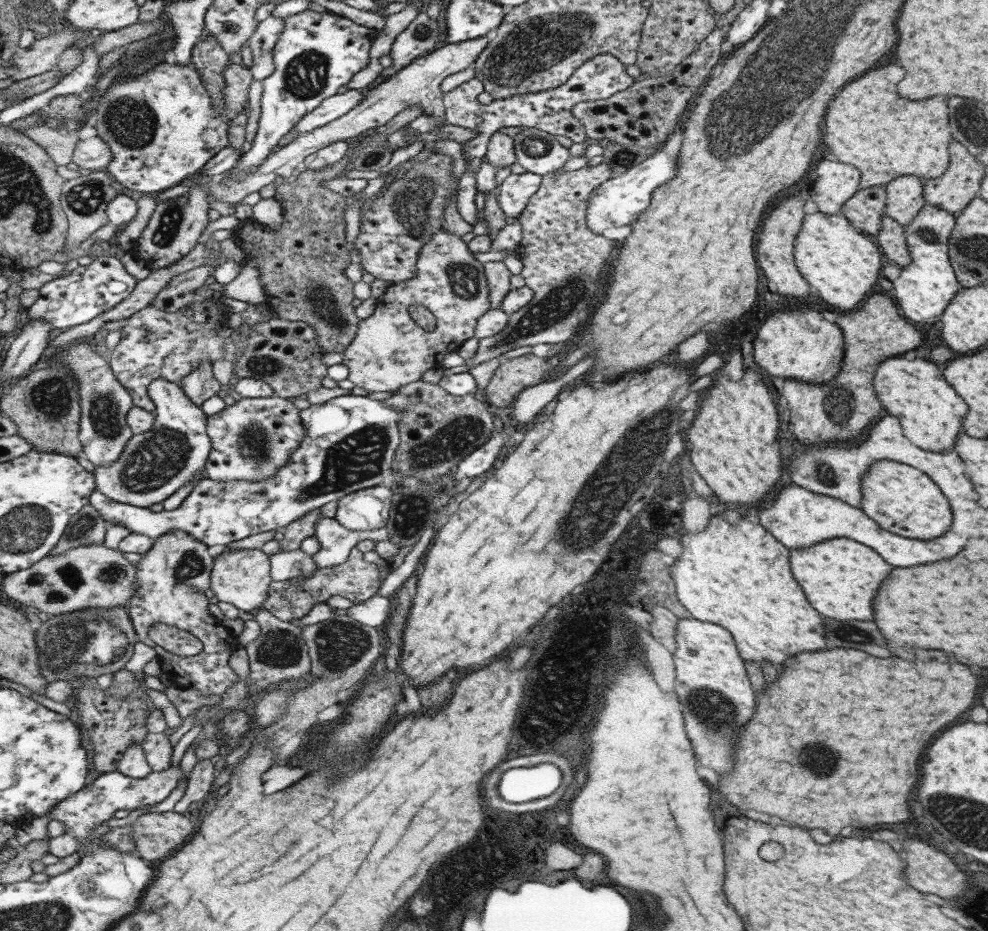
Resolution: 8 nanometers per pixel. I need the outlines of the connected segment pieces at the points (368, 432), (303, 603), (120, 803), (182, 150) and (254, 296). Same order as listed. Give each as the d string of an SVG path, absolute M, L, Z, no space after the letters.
M340 395L323 402L312 404L299 412L304 425L304 438L299 448L288 458L287 465L280 466L273 478L264 481L219 481L207 477L196 486L192 493L175 510L152 512L147 508L117 502L105 496L99 489L92 492L90 503L97 508L102 517L109 523L125 525L133 533L149 535L153 540L181 529L190 532L198 541L207 546L231 544L243 538L249 538L259 532L282 530L293 520L323 506L326 502L337 500L345 494L379 485L383 478L393 472L393 455L399 444L398 416L396 408L387 406L382 400L370 400L365 396Z
M353 547L341 564L315 570L313 574L307 576L302 582L291 580L271 581L267 587L267 594L261 603L263 609L268 610L275 618L283 621L293 621L305 616L312 606L326 601L331 596L342 596L347 600L357 604L371 598L379 588L378 565L363 561L362 553Z
M179 765L169 767L167 770L153 771L145 778L133 778L120 770L101 774L91 785L84 786L79 792L53 807L49 811L49 818L62 822L66 828L65 832L76 838L82 845L82 843L85 844L89 834L93 834L93 830L101 826L101 822L113 819L113 814L117 810L130 812L141 809L143 806L155 806L163 802L177 788L181 778L183 778L183 772Z
M179 62L161 63L149 69L144 75L133 75L130 77L119 77L106 91L98 98L96 104L96 113L94 114L94 122L97 135L100 136L109 146L113 153L112 163L105 169L117 182L125 186L129 193L153 195L164 193L165 190L172 189L174 186L187 183L193 176L199 173L218 152L230 146L230 122L237 118L247 108L247 100L249 100L249 86L253 82L254 76L249 67L245 64L229 63L227 69L224 70L225 84L224 98L227 98L228 109L224 113L220 113L214 107L214 98L211 96L209 89L206 87L202 74L197 70L195 63L191 62L188 65L182 65Z
M248 258L246 260L243 272L237 275L237 278L229 284L222 284L224 287L223 297L241 300L245 303L253 304L263 303L266 300L263 285L259 282L255 260Z

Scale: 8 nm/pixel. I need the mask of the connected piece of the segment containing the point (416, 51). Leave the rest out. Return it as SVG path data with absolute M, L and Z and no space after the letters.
M421 7L417 16L394 38L388 52L391 64L387 68L382 68L380 74L386 75L388 79L412 60L430 53L433 50L432 45L442 31L440 29L435 18L425 15Z

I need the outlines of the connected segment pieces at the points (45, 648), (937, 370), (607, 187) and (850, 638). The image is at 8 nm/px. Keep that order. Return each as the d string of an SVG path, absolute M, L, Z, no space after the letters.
M125 606L113 609L89 608L72 613L50 616L36 631L39 646L40 668L49 683L57 680L73 682L73 680L95 680L103 674L117 673L125 669L133 656L134 646L140 641L134 622Z
M889 357L876 366L872 387L881 408L897 418L901 432L917 448L931 452L952 450L967 405L944 379L940 365L923 358Z
M659 146L637 166L611 176L609 180L596 186L593 194L589 196L587 210L585 210L585 227L589 228L589 232L593 235L602 235L603 230L608 228L631 226L636 221L637 215L649 206L653 190L674 175L675 167L675 158L667 158L665 148Z
M823 618L823 622L827 648L855 648L877 658L889 656L885 640L873 622L837 622L832 618Z

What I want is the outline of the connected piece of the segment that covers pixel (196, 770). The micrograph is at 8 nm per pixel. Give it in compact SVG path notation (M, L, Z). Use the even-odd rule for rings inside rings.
M209 758L198 760L188 775L187 785L178 803L174 806L174 812L190 812L189 806L193 802L200 803L202 798L207 796L213 783L214 764Z

